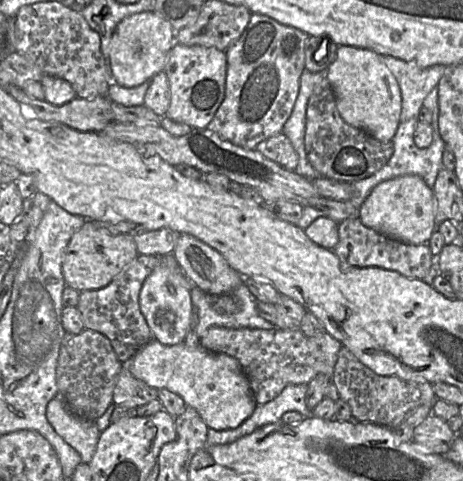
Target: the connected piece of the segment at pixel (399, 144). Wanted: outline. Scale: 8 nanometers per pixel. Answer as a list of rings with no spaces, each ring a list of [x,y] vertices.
[[[432,116],[432,143],[429,147],[422,149],[418,148],[415,145],[413,139],[416,124],[418,123],[417,117],[405,122],[401,122],[399,124],[398,129],[392,139],[394,152],[389,161],[373,175],[363,180],[351,182],[353,184],[353,195],[349,199],[349,202],[353,207],[359,209],[364,200],[372,191],[372,189],[379,183],[404,175],[417,175],[421,177],[424,180],[424,182],[433,190],[437,175],[439,171],[443,168],[442,155],[445,149],[445,143],[439,134],[438,118],[439,116]]]

